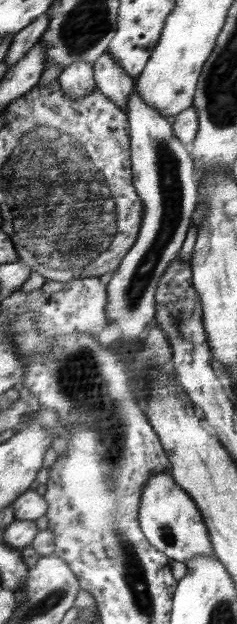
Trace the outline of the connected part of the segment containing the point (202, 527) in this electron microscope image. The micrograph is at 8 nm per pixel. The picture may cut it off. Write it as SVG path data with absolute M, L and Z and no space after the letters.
M170 473L152 474L152 483L144 491L144 507L139 507L140 521L144 523L143 534L170 559L190 562L196 556L214 556L209 528L198 505L187 491L183 491Z

